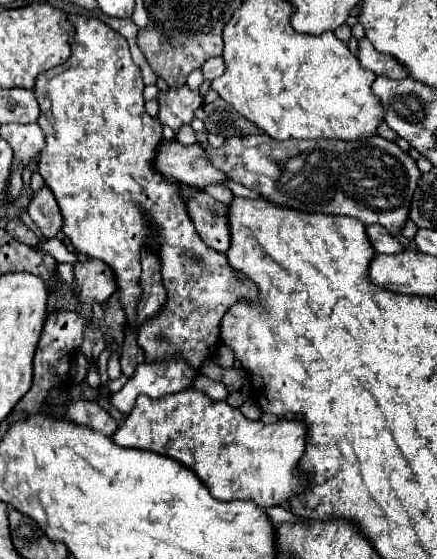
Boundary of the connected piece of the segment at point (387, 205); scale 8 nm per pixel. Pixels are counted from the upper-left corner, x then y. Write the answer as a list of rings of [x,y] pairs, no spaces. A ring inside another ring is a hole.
[[[198,134],[208,160],[222,174],[256,190],[260,196],[304,212],[344,214],[362,220],[366,226],[380,224],[398,236],[408,220],[410,200],[420,178],[412,160],[396,142],[378,134],[364,140],[288,140],[278,142],[268,134],[228,138],[220,148],[208,148],[206,136]],[[252,148],[256,156],[252,156]],[[298,154],[298,156],[292,156]],[[256,158],[256,162],[254,162]]]

